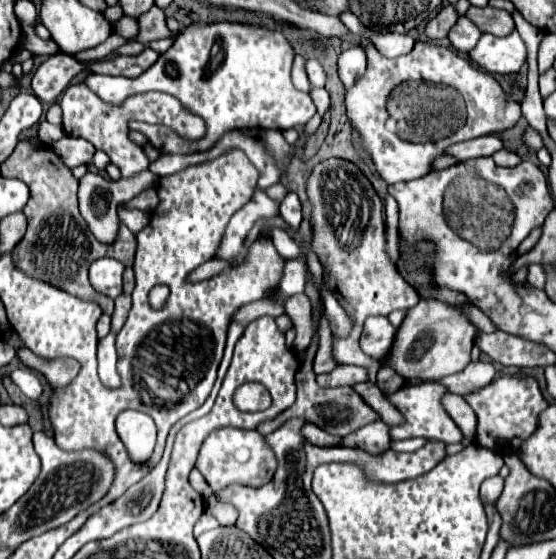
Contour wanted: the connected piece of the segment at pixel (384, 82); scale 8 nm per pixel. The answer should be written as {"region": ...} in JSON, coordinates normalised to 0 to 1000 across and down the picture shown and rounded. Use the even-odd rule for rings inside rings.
{"region":[[[754,75],[746,79],[746,89],[739,89],[732,100],[721,100],[721,104],[710,104],[710,107],[696,107],[689,104],[671,82],[660,86],[660,129],[656,136],[631,157],[624,161],[621,168],[621,186],[624,186],[624,208],[635,222],[635,229],[646,236],[649,243],[649,265],[656,272],[667,275],[671,290],[674,290],[674,301],[678,308],[685,311],[685,318],[696,326],[696,329],[710,329],[710,326],[725,326],[725,322],[746,322],[754,315],[764,315],[772,304],[775,304],[775,290],[797,275],[797,268],[811,258],[811,254],[829,254],[829,250],[847,250],[847,247],[858,247],[858,243],[872,243],[872,240],[894,240],[894,236],[905,236],[905,233],[915,233],[930,222],[930,215],[937,211],[937,190],[926,186],[926,182],[908,182],[905,179],[905,157],[897,154],[894,143],[887,143],[879,132],[872,129],[862,129],[844,107],[836,107],[836,100],[808,89],[808,86],[793,86],[793,82],[782,82],[775,75]],[[732,143],[768,143],[768,147],[786,147],[786,150],[800,150],[800,154],[818,154],[833,175],[836,175],[836,186],[840,186],[840,225],[826,229],[822,236],[815,236],[811,243],[790,243],[790,236],[775,236],[775,240],[764,240],[761,247],[768,243],[779,243],[779,247],[768,247],[768,254],[757,254],[754,261],[743,261],[746,254],[732,254],[725,247],[718,247],[710,236],[703,236],[696,229],[696,215],[703,211],[700,200],[696,200],[696,179],[707,165],[707,157],[714,150],[725,150]]]}

